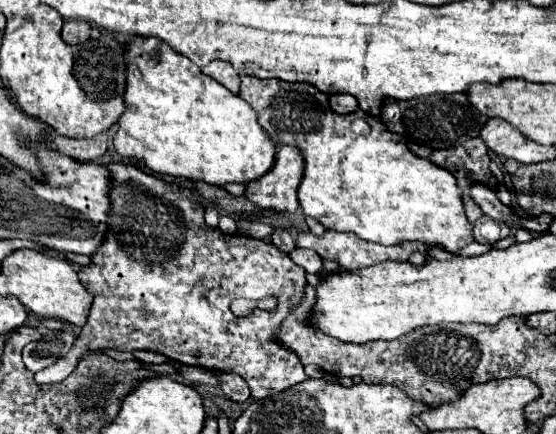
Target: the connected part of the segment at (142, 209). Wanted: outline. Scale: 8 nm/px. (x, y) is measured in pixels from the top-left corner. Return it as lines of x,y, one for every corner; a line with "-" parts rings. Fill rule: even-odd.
104,164
108,168
112,192
108,198
112,202
108,212
108,236
104,238
100,250
90,256
90,266
84,266
78,276
80,282
94,294
94,304
88,314
88,322
82,326
68,356
60,358
56,364
40,370
34,378
40,384
62,382
76,362
88,350
118,348
118,350
156,350
166,358
186,364
202,366
218,372
240,374
252,392
252,398
268,398
294,384
306,380
298,356
284,346
276,344
272,338
274,330
282,324
290,306
300,302
306,286
306,272
290,260
288,254
280,252
274,244
242,236
238,232
226,234
218,228
210,228
204,222
204,204
194,198
188,188
178,188
178,184
162,182
132,164
-
268,288
278,300
274,310
254,308
248,316
236,318
230,310
234,298
248,298
252,292

